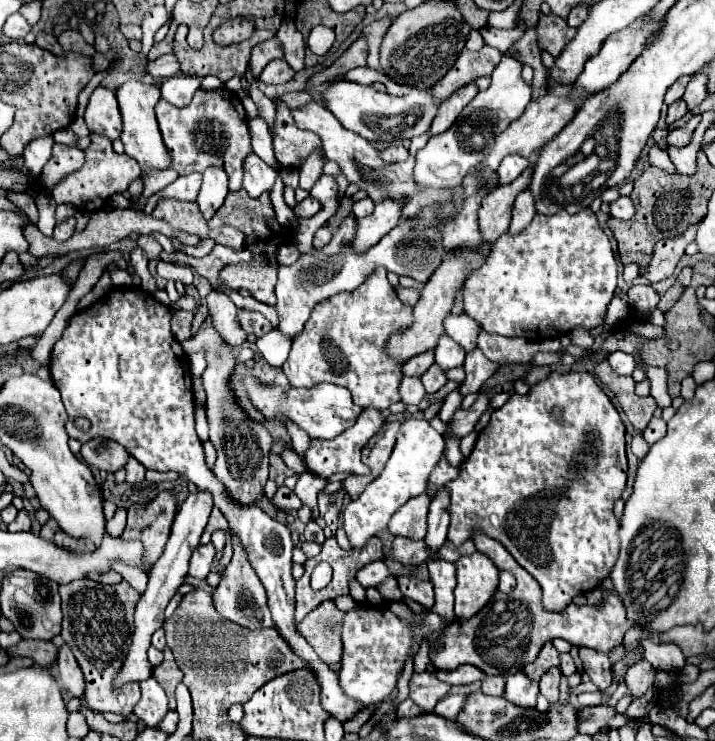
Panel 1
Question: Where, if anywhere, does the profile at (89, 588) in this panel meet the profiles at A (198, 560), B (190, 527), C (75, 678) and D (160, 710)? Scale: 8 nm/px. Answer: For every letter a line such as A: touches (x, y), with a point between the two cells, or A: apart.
A: apart
B: touches (127, 652)
C: touches (79, 666)
D: touches (140, 698)

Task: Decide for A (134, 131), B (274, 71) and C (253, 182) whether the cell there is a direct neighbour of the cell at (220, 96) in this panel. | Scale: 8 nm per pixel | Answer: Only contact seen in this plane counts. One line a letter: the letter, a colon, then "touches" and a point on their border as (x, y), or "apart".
A: touches (161, 133)
B: apart
C: touches (242, 168)

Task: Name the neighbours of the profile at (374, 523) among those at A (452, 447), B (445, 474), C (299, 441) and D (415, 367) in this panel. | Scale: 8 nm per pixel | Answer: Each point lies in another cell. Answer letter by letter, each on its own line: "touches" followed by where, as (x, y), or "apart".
A: touches (443, 445)
B: touches (431, 471)
C: apart
D: apart

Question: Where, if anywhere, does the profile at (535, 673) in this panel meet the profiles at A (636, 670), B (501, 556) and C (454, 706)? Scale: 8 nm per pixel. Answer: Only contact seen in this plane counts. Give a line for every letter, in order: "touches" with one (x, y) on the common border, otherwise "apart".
A: apart
B: touches (536, 656)
C: apart

